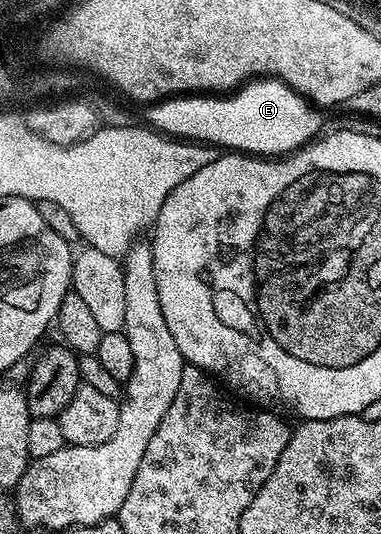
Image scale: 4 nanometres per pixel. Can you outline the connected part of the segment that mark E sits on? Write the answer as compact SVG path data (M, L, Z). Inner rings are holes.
M275 78L249 81L227 96L172 96L151 103L145 110L147 125L159 133L254 156L282 156L301 149L321 133L323 114Z

